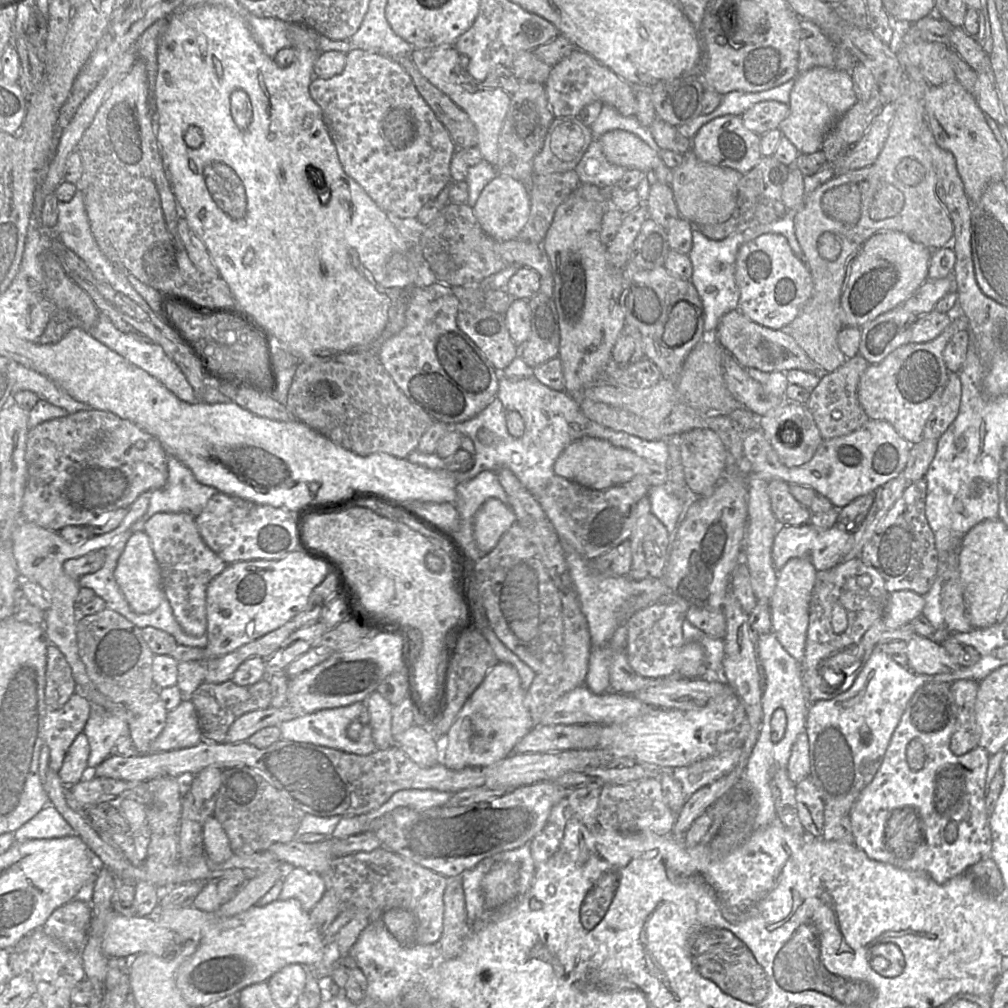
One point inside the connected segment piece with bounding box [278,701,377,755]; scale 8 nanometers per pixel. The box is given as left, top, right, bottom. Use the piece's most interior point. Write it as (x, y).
(327, 728)

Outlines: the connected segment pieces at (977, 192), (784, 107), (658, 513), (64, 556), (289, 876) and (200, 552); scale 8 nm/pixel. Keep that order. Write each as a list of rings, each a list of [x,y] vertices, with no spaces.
[[[956,79],[940,86],[930,85],[924,97],[924,106],[937,145],[953,154],[965,194],[971,203],[977,202],[991,182],[1003,180],[1006,160],[986,122],[986,115],[974,95]]]
[[[762,101],[746,110],[741,119],[744,126],[759,136],[777,129],[788,115],[788,105],[777,101]]]
[[[666,484],[650,487],[647,496],[650,500],[651,513],[666,527],[669,533],[668,541],[673,543],[679,527],[678,517],[685,502],[672,494]]]
[[[151,492],[140,494],[129,506],[122,522],[112,531],[105,534],[91,536],[85,542],[70,544],[58,532],[43,528],[33,522],[21,520],[13,530],[12,546],[16,567],[22,579],[38,583],[46,592],[50,600],[49,608],[44,612],[43,628],[49,643],[55,645],[64,655],[69,664],[76,683],[76,691],[81,687],[92,685],[84,664],[82,663],[76,641],[77,617],[74,600],[80,586],[77,579],[69,577],[63,570],[63,563],[71,558],[78,558],[92,551],[104,551],[116,536],[125,532],[133,523],[146,512]]]
[[[287,867],[282,880],[283,887],[278,900],[295,898],[307,912],[311,911],[326,891],[321,874],[303,868]]]
[[[156,513],[145,522],[143,530],[160,568],[163,591],[175,620],[186,634],[201,637],[207,629],[207,586],[227,564],[203,542],[195,518],[187,513]]]

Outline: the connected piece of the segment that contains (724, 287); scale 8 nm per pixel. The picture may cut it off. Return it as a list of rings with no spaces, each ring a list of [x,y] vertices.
[[[787,210],[782,218],[774,222],[748,228],[722,240],[711,240],[692,226],[692,247],[687,256],[692,265],[690,281],[696,288],[704,308],[705,335],[714,335],[721,317],[738,308],[739,289],[735,282],[735,262],[738,249],[742,244],[762,234],[781,234],[786,238],[792,253],[803,259],[803,252],[794,233],[794,216],[795,212]]]

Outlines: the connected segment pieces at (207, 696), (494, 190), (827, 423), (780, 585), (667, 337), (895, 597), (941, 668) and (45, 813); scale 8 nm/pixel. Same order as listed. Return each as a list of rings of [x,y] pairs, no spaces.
[[[268,678],[249,686],[238,686],[232,681],[221,684],[202,683],[192,694],[190,700],[197,712],[202,740],[212,743],[224,743],[232,723],[243,714],[270,707],[272,699]]]
[[[505,175],[496,176],[483,188],[473,213],[481,229],[495,241],[508,241],[518,238],[530,213],[531,198],[526,186]]]
[[[860,354],[847,359],[833,372],[823,373],[818,385],[810,392],[806,406],[811,412],[823,440],[848,435],[860,429],[869,419],[861,407],[858,396],[858,384],[869,363]]]
[[[791,558],[776,575],[776,587],[769,602],[771,630],[789,655],[800,663],[805,652],[809,602],[815,583],[816,569],[808,559]]]
[[[679,301],[672,308],[662,336],[663,342],[671,347],[689,340],[697,326],[697,314],[694,307]]]
[[[899,590],[890,593],[884,613],[886,629],[897,629],[911,623],[923,614],[924,606],[924,596],[914,591]]]
[[[915,634],[908,642],[907,642],[907,656],[908,656],[908,668],[912,671],[914,671],[915,673],[918,673],[918,674],[928,674],[928,675],[932,675],[932,674],[942,674],[942,673],[951,673],[951,672],[954,672],[956,670],[958,670],[959,668],[961,667],[966,667],[966,666],[960,666],[956,660],[948,654],[948,652],[946,651],[946,649],[941,645],[941,643],[938,643],[938,642],[935,642],[935,641],[932,641],[930,639],[930,637],[924,637],[924,636],[921,636],[921,635],[918,635],[918,634]]]
[[[48,803],[14,832],[16,842],[31,839],[62,838],[74,834],[73,828],[52,803]]]

